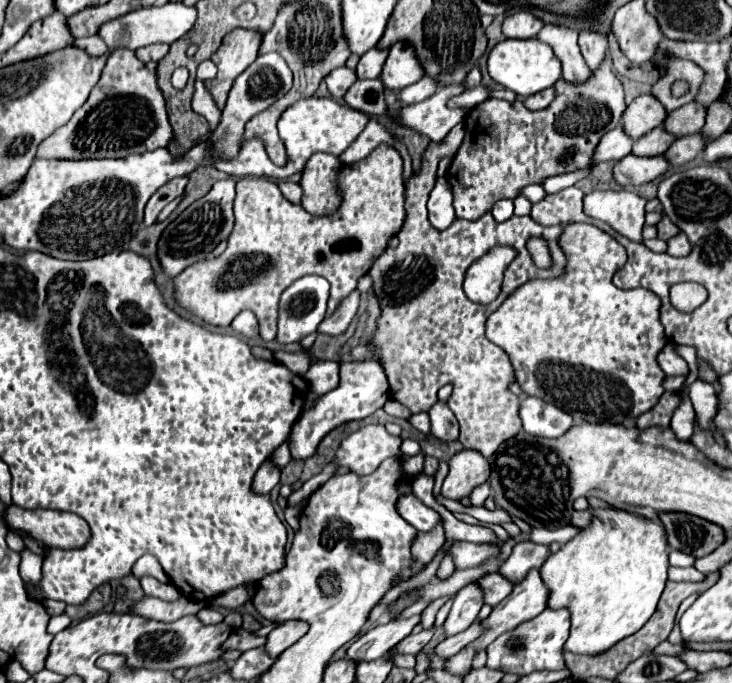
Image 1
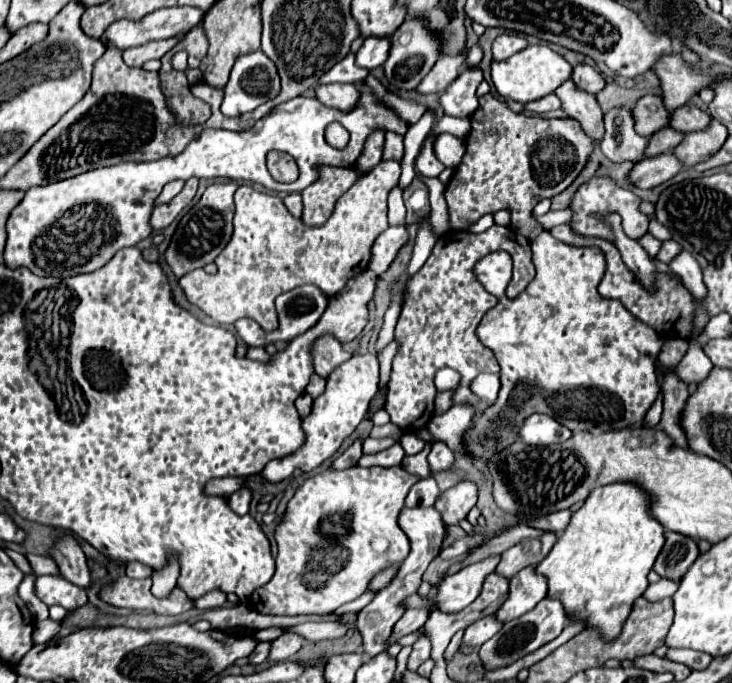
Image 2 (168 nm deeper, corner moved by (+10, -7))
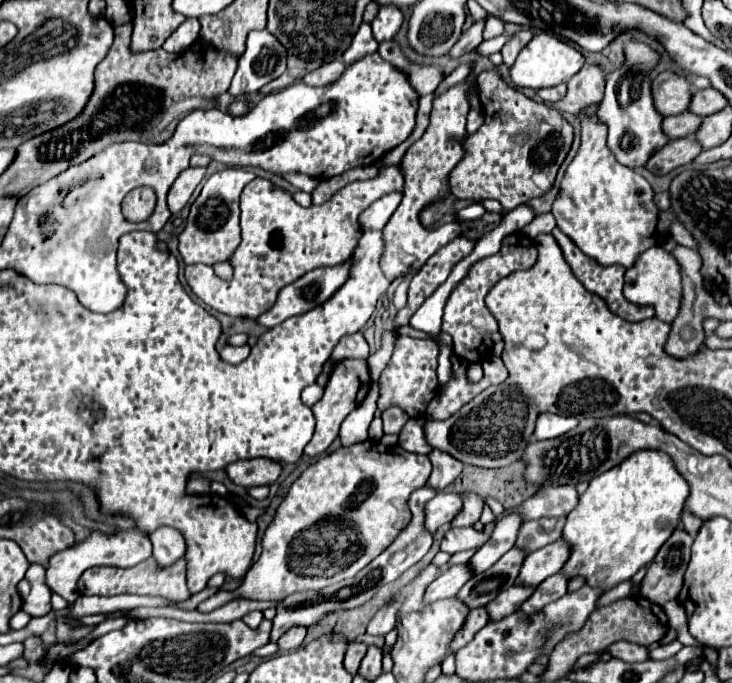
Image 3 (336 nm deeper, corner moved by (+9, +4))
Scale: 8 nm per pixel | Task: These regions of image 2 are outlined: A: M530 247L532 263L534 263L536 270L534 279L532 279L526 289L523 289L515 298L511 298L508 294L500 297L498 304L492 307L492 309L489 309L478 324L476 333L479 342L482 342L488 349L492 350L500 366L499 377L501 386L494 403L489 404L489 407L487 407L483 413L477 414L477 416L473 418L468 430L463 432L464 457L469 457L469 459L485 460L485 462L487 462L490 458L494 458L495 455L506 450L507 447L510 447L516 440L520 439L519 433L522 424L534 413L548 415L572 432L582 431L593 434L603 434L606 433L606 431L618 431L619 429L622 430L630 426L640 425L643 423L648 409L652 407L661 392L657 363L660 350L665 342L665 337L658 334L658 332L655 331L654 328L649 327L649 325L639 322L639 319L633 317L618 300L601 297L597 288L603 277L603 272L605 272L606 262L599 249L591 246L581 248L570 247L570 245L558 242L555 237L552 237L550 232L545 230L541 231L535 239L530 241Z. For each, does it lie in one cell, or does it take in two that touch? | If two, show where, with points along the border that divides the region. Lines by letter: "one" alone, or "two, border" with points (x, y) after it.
A: one

